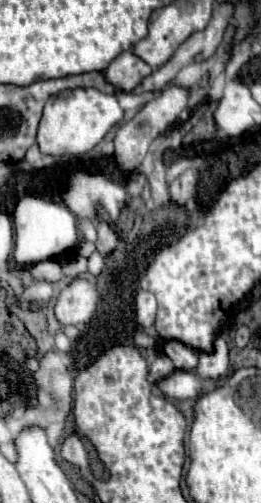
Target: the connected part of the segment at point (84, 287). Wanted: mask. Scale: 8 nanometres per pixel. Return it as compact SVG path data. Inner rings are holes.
M75 278L57 296L55 316L67 324L87 324L97 308L97 290L89 280Z

